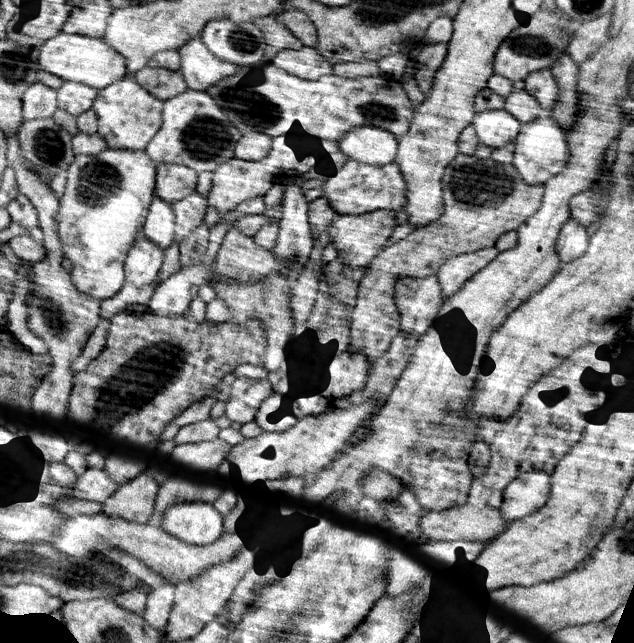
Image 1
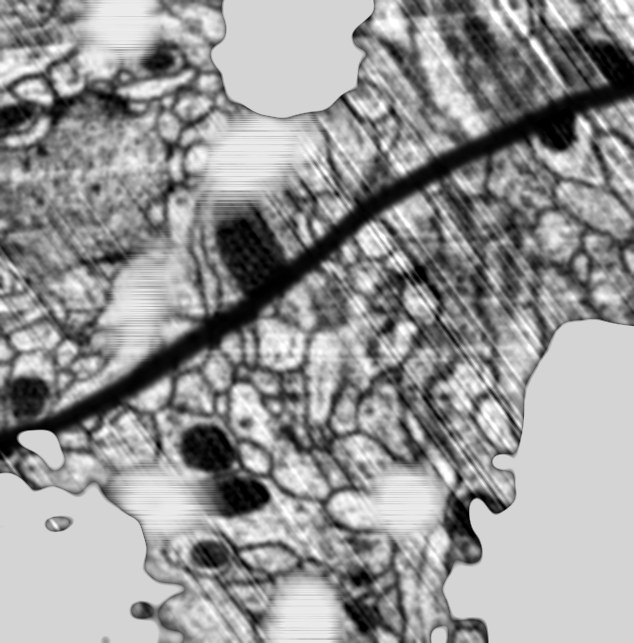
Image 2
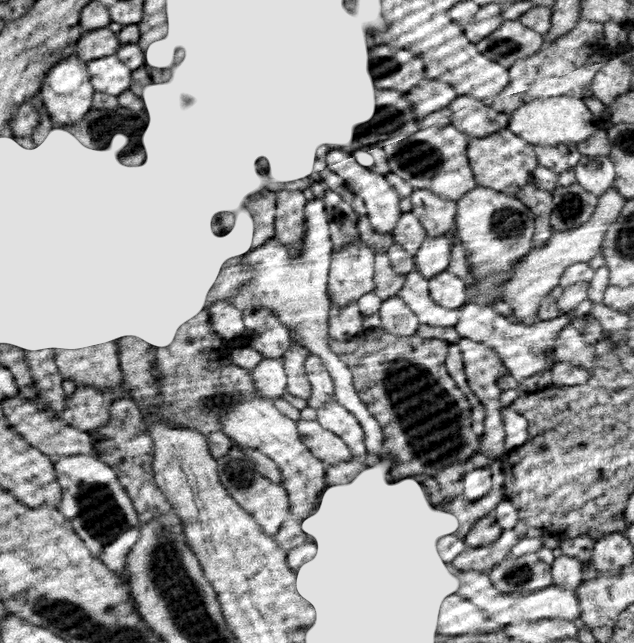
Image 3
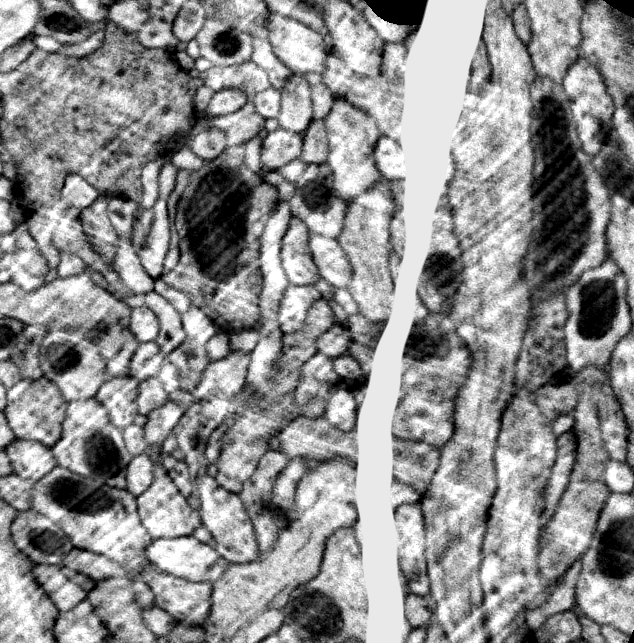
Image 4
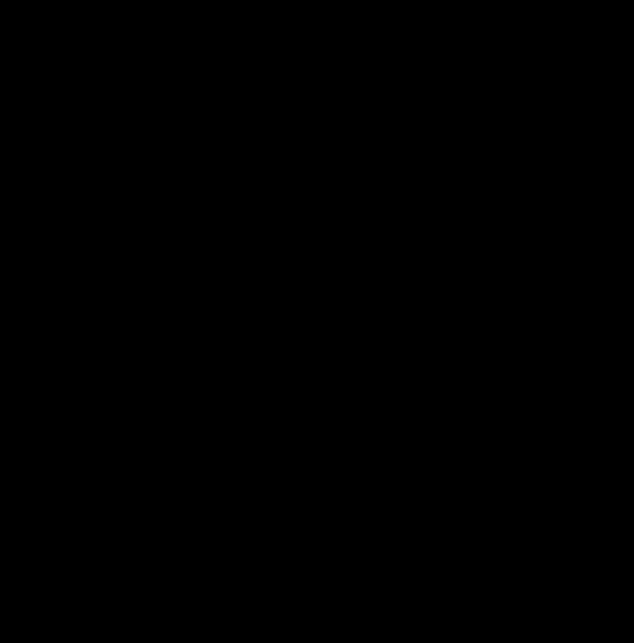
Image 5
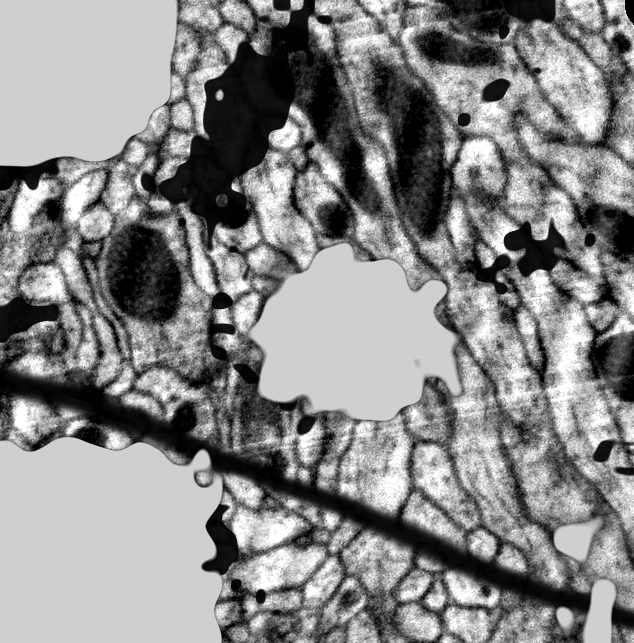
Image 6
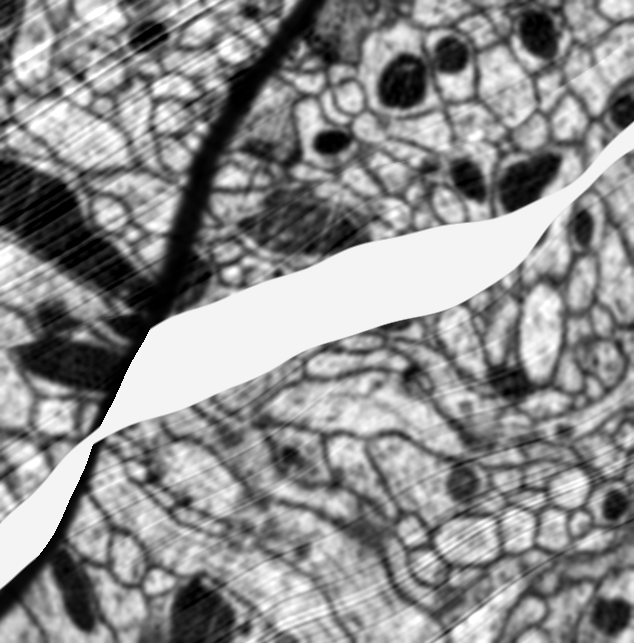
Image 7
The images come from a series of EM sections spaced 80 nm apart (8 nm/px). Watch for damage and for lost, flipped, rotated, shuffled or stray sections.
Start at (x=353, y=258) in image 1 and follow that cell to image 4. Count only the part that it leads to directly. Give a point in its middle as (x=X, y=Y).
(x=257, y=492)

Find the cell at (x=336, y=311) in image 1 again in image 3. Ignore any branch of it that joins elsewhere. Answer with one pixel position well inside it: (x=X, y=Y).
(x=294, y=287)

